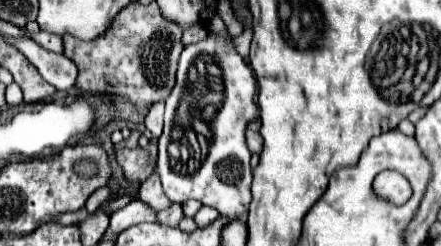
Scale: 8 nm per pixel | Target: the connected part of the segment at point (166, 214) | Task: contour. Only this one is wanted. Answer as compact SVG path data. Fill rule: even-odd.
M173 202L169 208L165 208L165 210L159 212L159 222L165 224L165 226L177 228L177 224L179 224L181 218L183 218L183 206L177 204L177 202Z

